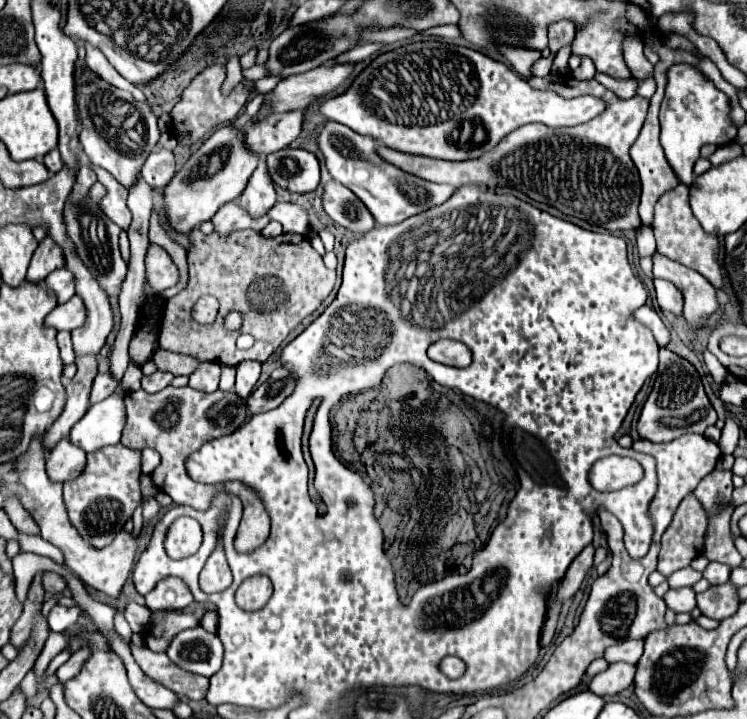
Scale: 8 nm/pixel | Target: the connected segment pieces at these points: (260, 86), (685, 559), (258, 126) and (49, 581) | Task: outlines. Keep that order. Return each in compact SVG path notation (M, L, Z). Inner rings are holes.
M267 76L254 82L253 87L256 92L266 94L272 91L280 81L279 76Z
M689 493L677 507L675 517L661 539L661 553L657 571L665 577L687 567L703 551L703 533L707 529L707 515L701 503Z
M295 109L287 113L273 113L261 123L253 123L245 131L247 147L255 153L275 153L289 147L303 129L305 109Z
M47 573L47 579L45 579L45 591L51 593L51 595L61 595L63 591L67 589L67 581L57 575L57 573Z

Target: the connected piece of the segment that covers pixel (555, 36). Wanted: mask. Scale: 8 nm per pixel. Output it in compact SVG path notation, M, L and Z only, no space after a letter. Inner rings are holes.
M567 19L553 23L549 27L549 49L551 49L551 53L557 53L559 49L573 45L573 39L575 39L575 25Z

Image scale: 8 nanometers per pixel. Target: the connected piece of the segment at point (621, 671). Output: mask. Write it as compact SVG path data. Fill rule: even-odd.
M611 663L603 673L595 675L589 683L589 689L603 697L603 695L617 695L633 683L635 667L627 663Z

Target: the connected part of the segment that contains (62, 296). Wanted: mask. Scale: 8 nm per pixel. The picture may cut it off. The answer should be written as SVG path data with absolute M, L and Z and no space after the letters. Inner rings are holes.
M61 267L59 271L53 271L51 275L47 275L45 279L49 291L55 293L57 303L69 301L75 295L75 275L71 275L71 271L67 267Z

